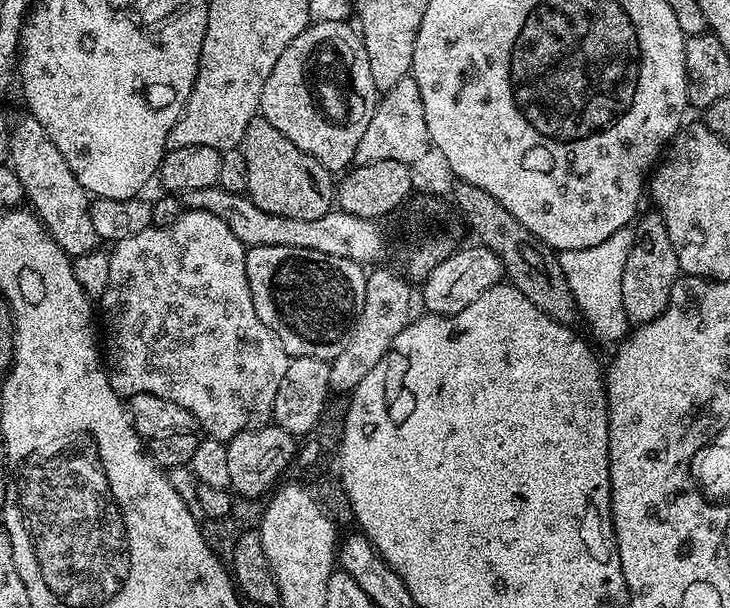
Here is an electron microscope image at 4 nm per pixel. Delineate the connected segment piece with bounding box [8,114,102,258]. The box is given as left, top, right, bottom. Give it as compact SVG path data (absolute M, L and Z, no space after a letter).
M31 114L15 117L10 134L10 154L8 164L12 173L22 182L24 192L30 204L44 225L52 241L63 250L67 256L77 257L90 254L101 247L102 241L98 230L94 230L94 222L90 222L90 194L74 178L74 170L62 158L58 146L50 142L50 134Z

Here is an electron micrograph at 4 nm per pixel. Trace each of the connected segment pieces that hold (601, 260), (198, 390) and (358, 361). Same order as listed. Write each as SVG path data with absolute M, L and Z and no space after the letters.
M626 227L610 234L606 242L598 242L598 246L559 253L562 274L566 274L570 294L574 294L576 311L600 340L619 342L630 328L628 315L622 306L622 270L626 270L633 235L633 229Z
M188 210L182 218L178 218L178 222L174 222L174 226L147 228L142 230L142 234L134 234L134 238L115 241L113 248L116 249L111 249L110 252L110 282L106 282L106 290L98 300L98 312L102 317L102 344L106 349L108 381L113 390L121 398L143 392L158 394L158 398L170 398L178 402L178 406L186 406L186 410L194 414L197 425L201 429L205 428L208 431L205 433L214 440L227 442L248 428L263 425L272 415L274 394L278 394L278 386L282 386L282 377L286 374L290 357L280 339L265 326L262 318L258 318L258 310L254 310L254 298L250 294L250 282L246 278L244 257L246 245L238 238L234 238L234 230L230 230L230 226L222 222L222 218L214 218L214 214Z
M376 266L366 275L366 298L362 306L360 320L356 324L354 334L350 342L346 342L346 350L338 354L330 362L330 386L332 392L345 392L351 394L356 387L382 362L382 358L387 352L393 351L396 343L396 336L402 334L402 330L413 319L412 313L412 288L407 284L409 281L403 275L399 276L396 272L391 272L388 268Z

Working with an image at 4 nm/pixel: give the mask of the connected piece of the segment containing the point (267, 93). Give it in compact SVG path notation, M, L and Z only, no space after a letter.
M343 20L309 23L308 29L282 50L282 58L274 62L260 99L259 115L333 174L343 173L355 161L358 144L378 103L364 38L350 25Z

